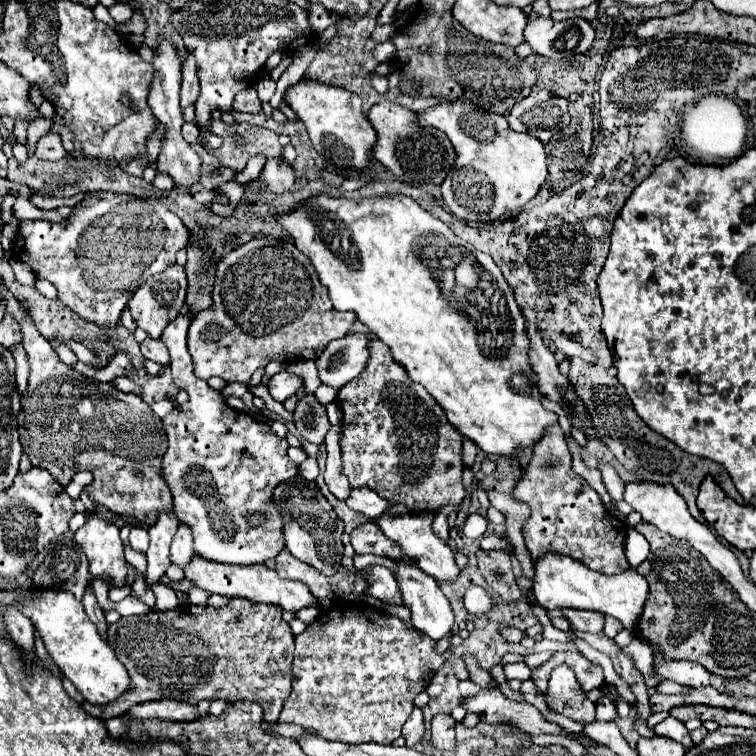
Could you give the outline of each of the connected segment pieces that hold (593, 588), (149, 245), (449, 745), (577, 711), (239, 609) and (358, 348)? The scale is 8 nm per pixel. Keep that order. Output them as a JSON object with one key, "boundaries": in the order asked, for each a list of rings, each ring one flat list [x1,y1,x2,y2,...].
{"boundaries":[[[550,552,532,558,532,564,534,564,532,590,538,604,544,606,546,610,558,610,558,608,596,610,618,618,626,630,634,630,648,596,648,582,636,570,626,570,616,576,606,576,600,572,592,572,574,558,562,554,550,554]],[[94,192,86,196,86,206,78,208,66,226,46,220,18,220,18,240,12,252,18,260,28,264,38,278,52,282,58,288,58,298,72,312,102,328,112,328,120,322,120,314,136,288,144,284,148,276,172,266,176,262,176,252,186,248,188,240,190,232,184,222,158,200,118,192]],[[436,714,432,718,432,744,438,750,454,750,456,746,454,726,456,720,450,714]],[[558,666,552,672,550,682,548,682,548,692,544,698,552,712,564,714,576,722,588,724,596,718,594,704,582,692,580,684,576,682,574,672,566,666]],[[230,600,226,606,222,608,212,608,212,606,194,606,194,604,180,604,174,610,168,612,148,612,144,616,126,616,120,618,114,624,108,624,108,632,106,632,106,642,110,644,110,648,114,648,118,660,122,660,122,664,126,664,126,670,130,672,130,680,134,684,134,692,126,692,126,696,122,696,122,700,114,702,114,704,106,704,102,708,94,706,92,716,98,716,100,720,104,718,112,718,112,716,120,716,124,712,128,712,134,704,138,702,150,702,150,700,158,700,158,698,176,698,182,702,190,702,190,704,198,704,204,698,224,698,228,702,236,702,236,700,250,700,250,702,258,702,258,704,284,704,286,696,290,694,290,682,292,682,292,660,294,660,294,634,288,622,282,620,282,608,274,608,272,604,250,604,250,600]],[[346,334,344,338,332,340,316,360,322,384,340,390,344,384,360,376,370,358,368,342,370,338,364,334]]]}

